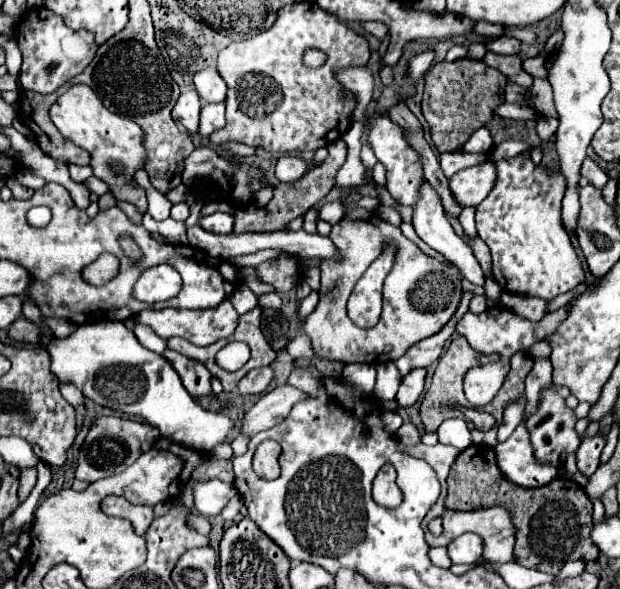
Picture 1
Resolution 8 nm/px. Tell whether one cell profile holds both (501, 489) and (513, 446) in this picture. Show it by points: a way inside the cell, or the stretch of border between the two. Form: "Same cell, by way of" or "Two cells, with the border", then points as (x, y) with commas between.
Two cells, with the border (493, 448), (496, 454), (497, 466), (504, 474), (504, 477), (514, 485), (524, 489), (539, 489), (540, 487), (548, 486), (559, 476)

